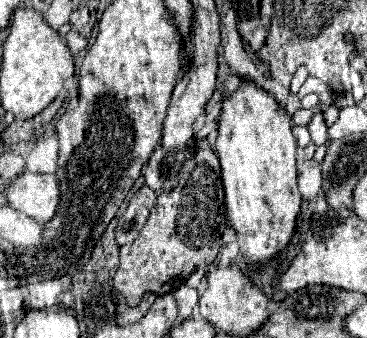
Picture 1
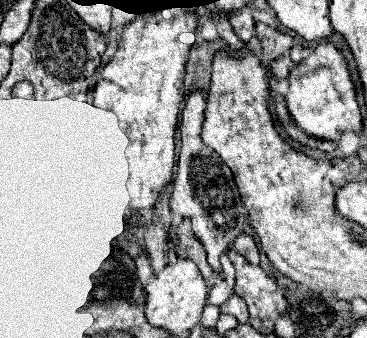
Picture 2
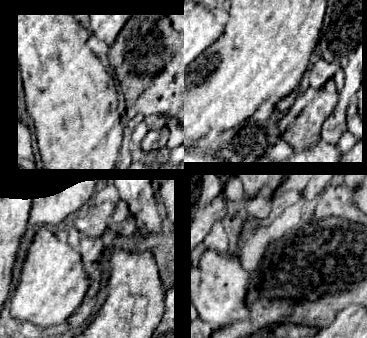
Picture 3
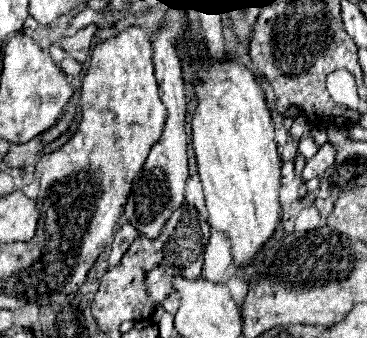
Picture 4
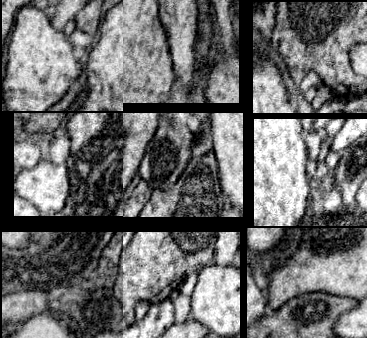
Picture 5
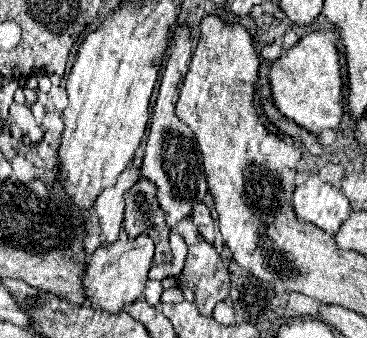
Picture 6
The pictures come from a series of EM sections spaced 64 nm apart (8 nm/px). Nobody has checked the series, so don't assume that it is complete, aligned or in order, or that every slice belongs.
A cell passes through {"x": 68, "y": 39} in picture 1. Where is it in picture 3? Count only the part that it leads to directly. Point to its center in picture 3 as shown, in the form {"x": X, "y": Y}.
{"x": 92, "y": 250}

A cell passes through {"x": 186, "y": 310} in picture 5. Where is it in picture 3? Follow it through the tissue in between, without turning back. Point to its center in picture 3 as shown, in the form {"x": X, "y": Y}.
{"x": 355, "y": 124}

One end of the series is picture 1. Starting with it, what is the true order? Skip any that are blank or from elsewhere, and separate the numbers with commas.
1, 5, 4, 6, 2, 3

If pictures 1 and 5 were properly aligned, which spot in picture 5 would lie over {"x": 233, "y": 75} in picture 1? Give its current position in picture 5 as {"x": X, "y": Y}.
{"x": 227, "y": 65}

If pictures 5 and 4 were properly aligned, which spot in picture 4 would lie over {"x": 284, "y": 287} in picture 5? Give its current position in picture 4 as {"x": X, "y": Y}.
{"x": 264, "y": 314}

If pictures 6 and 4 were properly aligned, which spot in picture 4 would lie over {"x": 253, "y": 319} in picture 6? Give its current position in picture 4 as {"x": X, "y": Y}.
{"x": 63, "y": 337}

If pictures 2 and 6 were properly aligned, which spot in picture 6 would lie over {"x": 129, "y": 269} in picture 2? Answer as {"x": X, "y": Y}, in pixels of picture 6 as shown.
{"x": 83, "y": 228}

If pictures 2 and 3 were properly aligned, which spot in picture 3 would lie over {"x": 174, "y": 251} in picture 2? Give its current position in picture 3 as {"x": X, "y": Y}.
{"x": 221, "y": 249}

